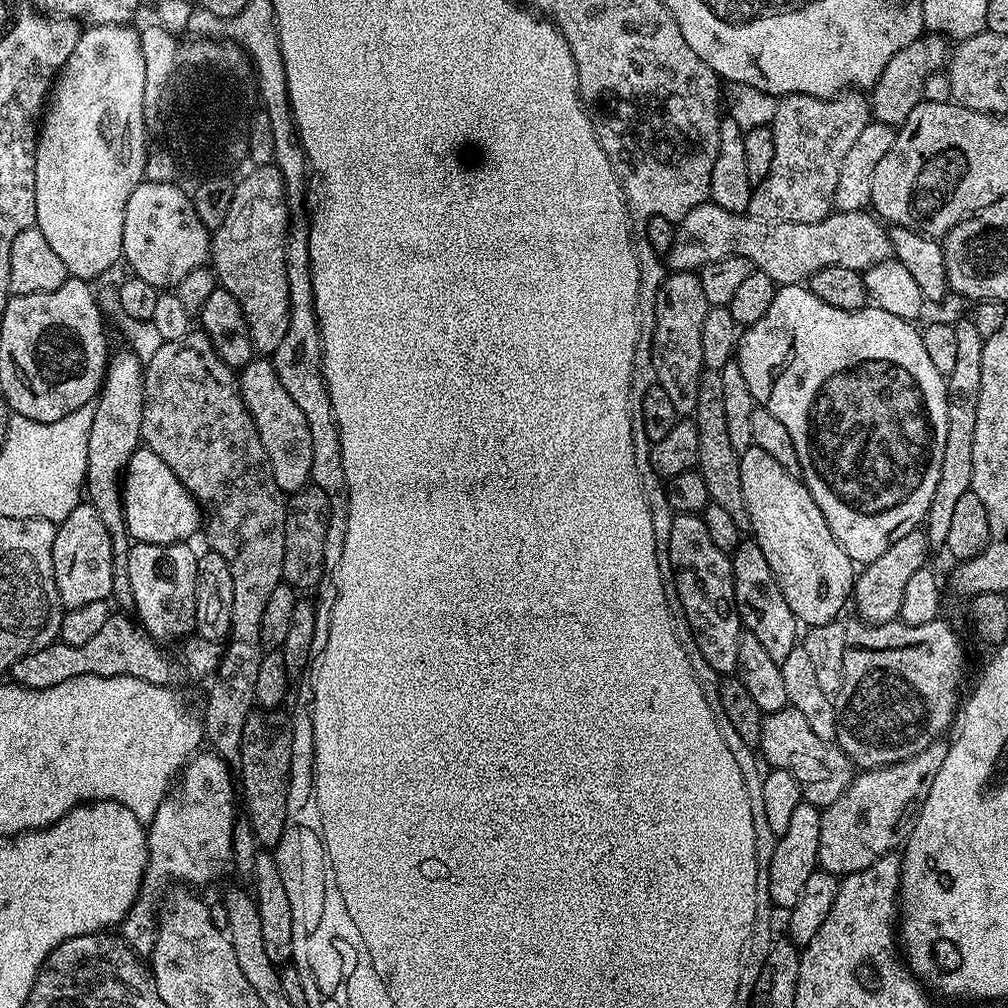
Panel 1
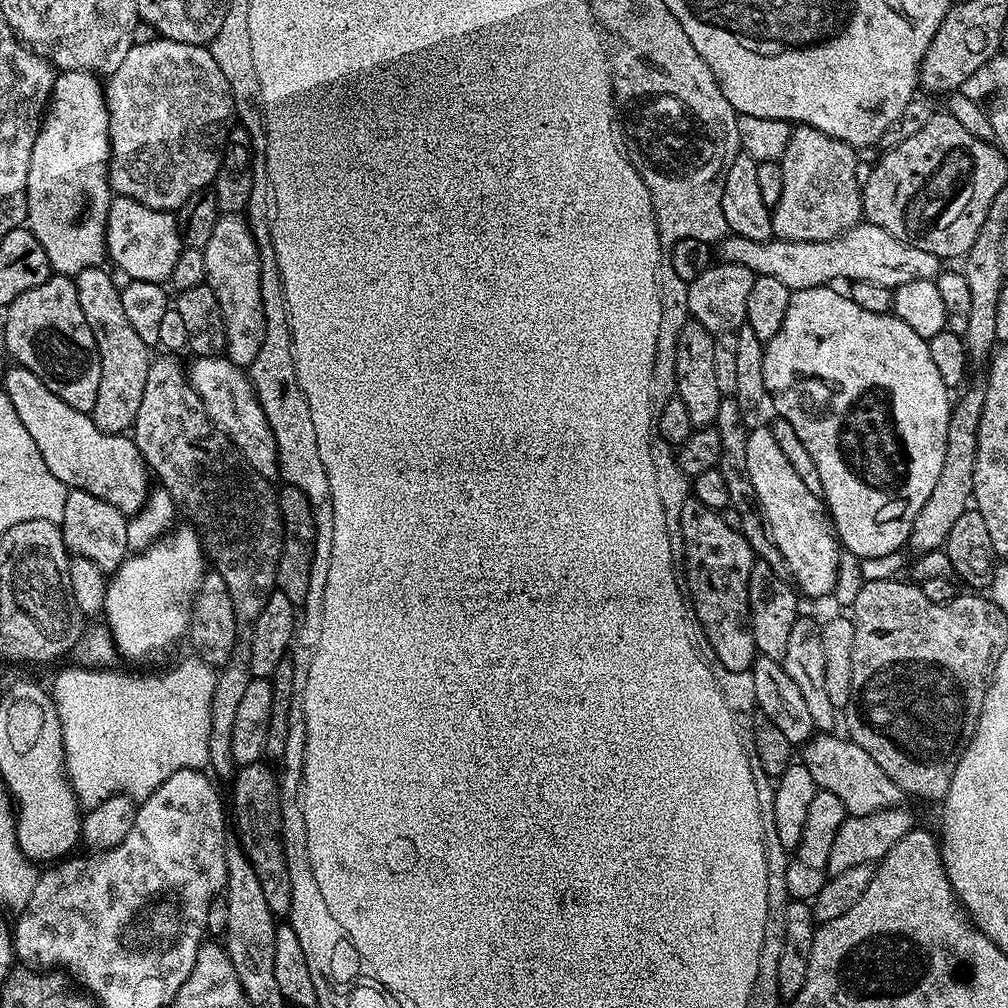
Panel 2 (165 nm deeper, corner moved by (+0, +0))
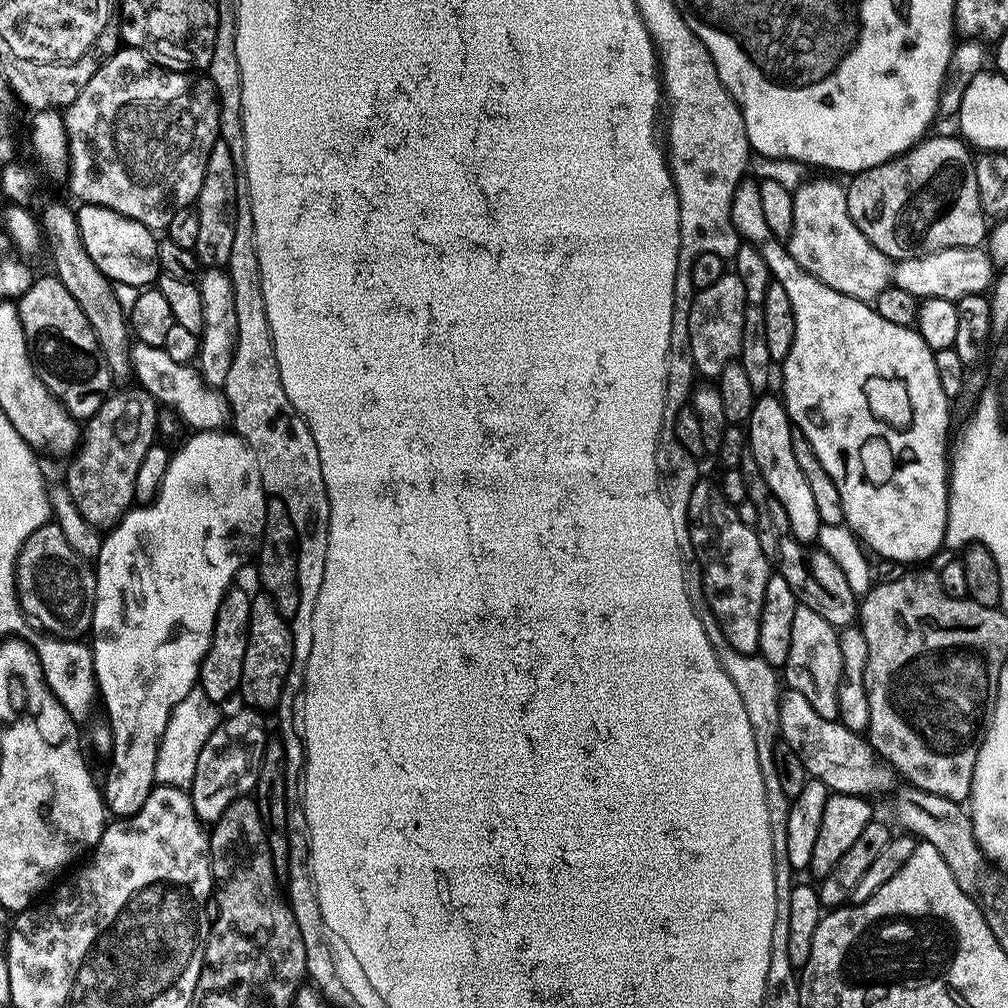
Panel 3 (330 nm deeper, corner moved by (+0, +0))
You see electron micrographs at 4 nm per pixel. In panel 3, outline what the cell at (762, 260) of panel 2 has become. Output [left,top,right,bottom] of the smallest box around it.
[894,247,994,300]

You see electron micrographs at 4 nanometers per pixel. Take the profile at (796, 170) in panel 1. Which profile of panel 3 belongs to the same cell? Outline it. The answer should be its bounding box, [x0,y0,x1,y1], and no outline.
[786,179,893,302]

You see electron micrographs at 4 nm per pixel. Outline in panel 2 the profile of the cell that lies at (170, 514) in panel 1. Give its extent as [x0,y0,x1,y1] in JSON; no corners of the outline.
[2,366,150,517]

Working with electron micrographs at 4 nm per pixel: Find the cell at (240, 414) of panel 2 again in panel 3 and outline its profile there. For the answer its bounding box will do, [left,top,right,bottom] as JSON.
[132,342,230,432]

